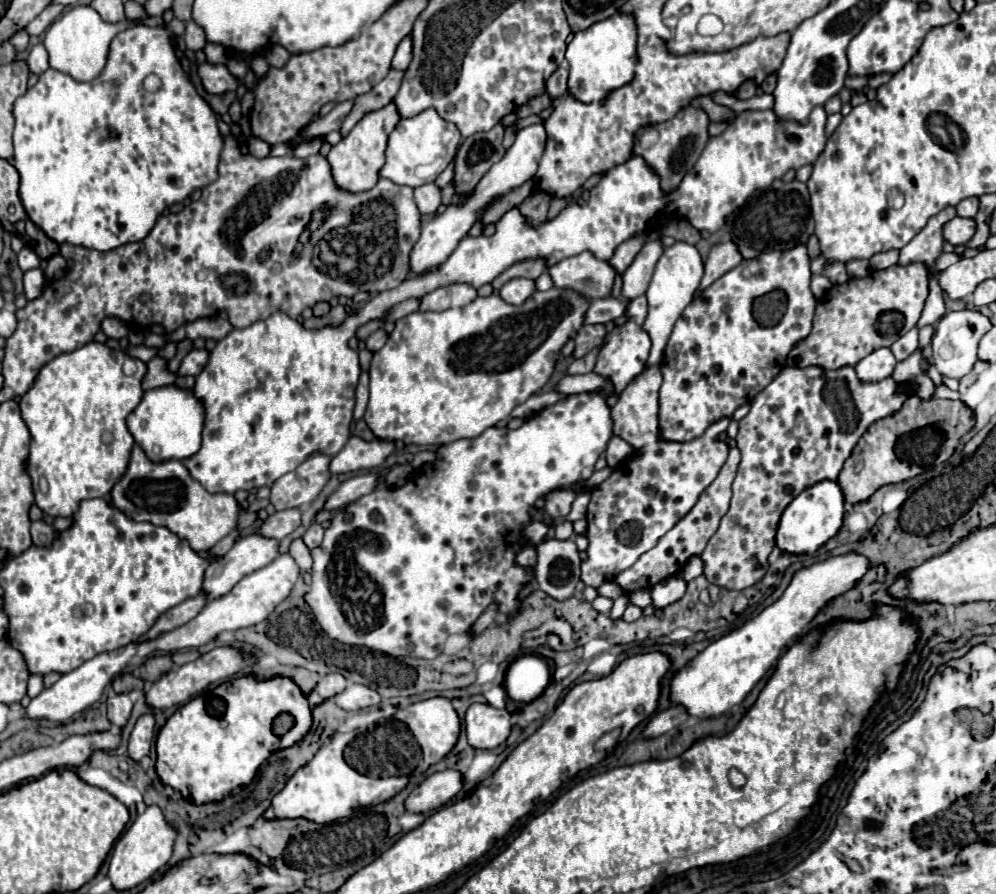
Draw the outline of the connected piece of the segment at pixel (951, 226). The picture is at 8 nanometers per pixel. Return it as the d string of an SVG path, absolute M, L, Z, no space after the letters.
M956 216L956 218L952 218L950 222L944 224L942 236L952 246L958 246L958 244L966 244L974 236L974 230L976 230L976 224L974 224L972 218Z

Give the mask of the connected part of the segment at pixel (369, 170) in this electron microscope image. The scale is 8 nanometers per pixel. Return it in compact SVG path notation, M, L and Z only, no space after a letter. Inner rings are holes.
M394 102L388 104L382 110L370 112L366 114L352 130L348 136L344 136L336 146L332 146L328 158L328 164L332 168L332 178L334 184L346 192L366 192L370 190L376 182L378 182L378 170L384 164L384 150L386 150L386 140L388 134L394 130L394 126L398 124L400 116L396 112Z

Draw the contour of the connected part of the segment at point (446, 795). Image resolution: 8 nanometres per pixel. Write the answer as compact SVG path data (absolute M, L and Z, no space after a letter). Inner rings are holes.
M444 770L428 776L418 784L404 802L406 812L428 814L448 804L462 788L462 776L456 770Z

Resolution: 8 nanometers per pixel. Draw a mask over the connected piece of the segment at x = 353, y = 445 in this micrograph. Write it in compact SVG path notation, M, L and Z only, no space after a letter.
M352 436L346 446L332 456L330 474L344 474L356 470L372 470L386 462L386 458L396 450L396 444L390 440L362 440Z

